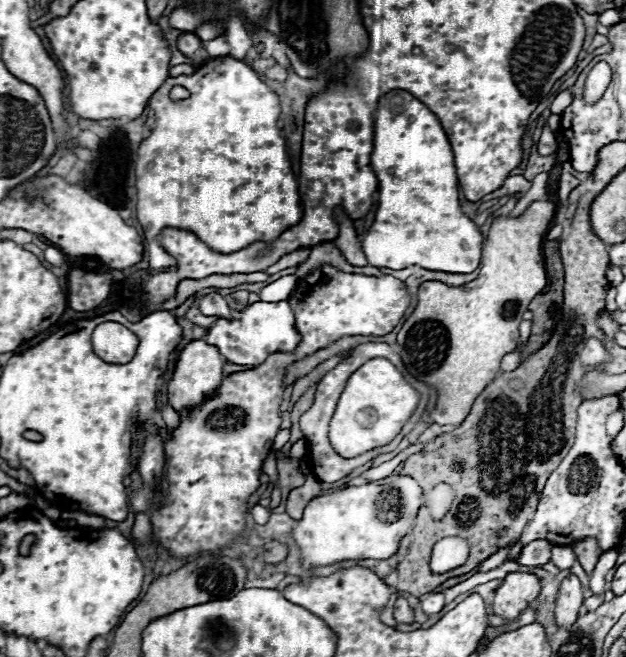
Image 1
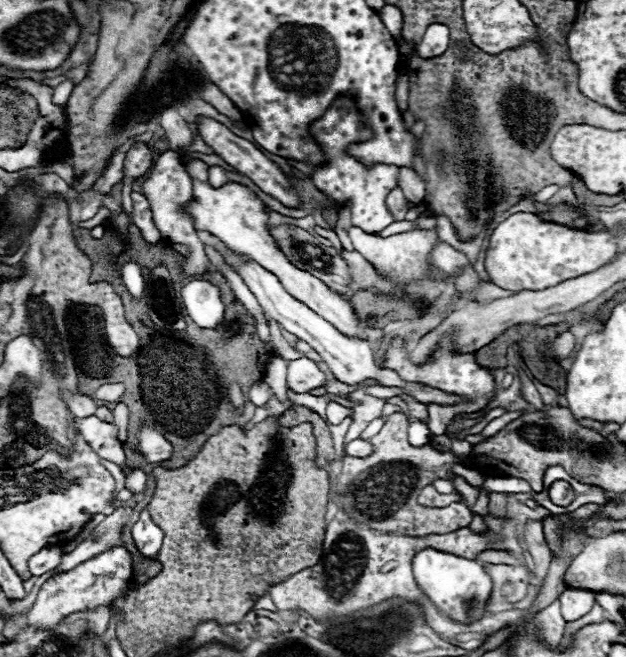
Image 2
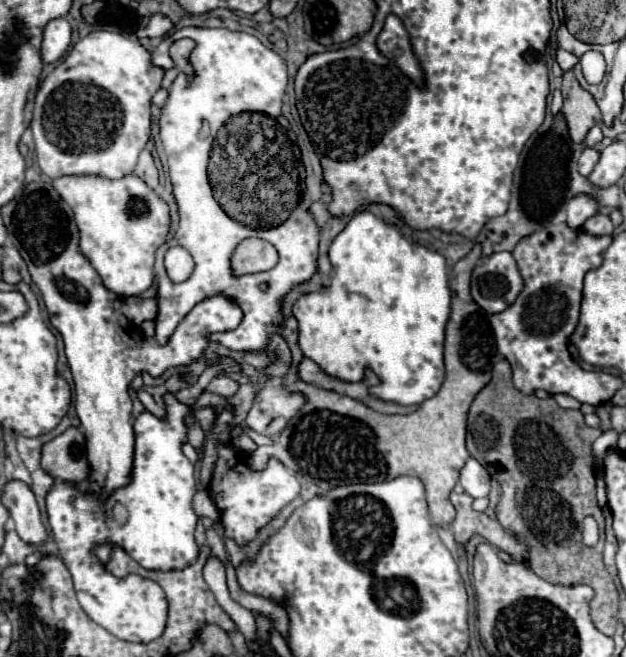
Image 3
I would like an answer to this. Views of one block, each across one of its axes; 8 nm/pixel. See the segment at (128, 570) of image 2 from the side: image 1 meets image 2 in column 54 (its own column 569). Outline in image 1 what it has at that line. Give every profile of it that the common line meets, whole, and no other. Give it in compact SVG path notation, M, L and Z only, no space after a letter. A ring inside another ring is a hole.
M570 574L564 578L562 586L560 586L560 592L558 592L558 600L556 600L556 622L560 628L568 628L576 622L578 618L578 610L584 602L584 596L582 596L582 586L580 586L580 580L578 576Z

